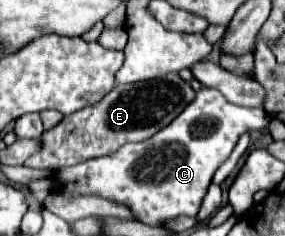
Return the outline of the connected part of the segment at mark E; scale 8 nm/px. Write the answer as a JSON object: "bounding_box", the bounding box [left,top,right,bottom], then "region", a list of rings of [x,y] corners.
{"bounding_box":[25,73,195,169],"region":[[[169,73],[163,79],[149,79],[133,85],[117,85],[97,105],[79,109],[63,117],[63,121],[53,129],[45,131],[41,135],[41,151],[29,157],[25,165],[39,169],[63,169],[93,157],[115,153],[125,143],[145,141],[153,137],[157,131],[161,131],[165,125],[169,125],[181,113],[181,109],[185,109],[185,105],[193,101],[193,97],[195,91],[177,73]]]}

